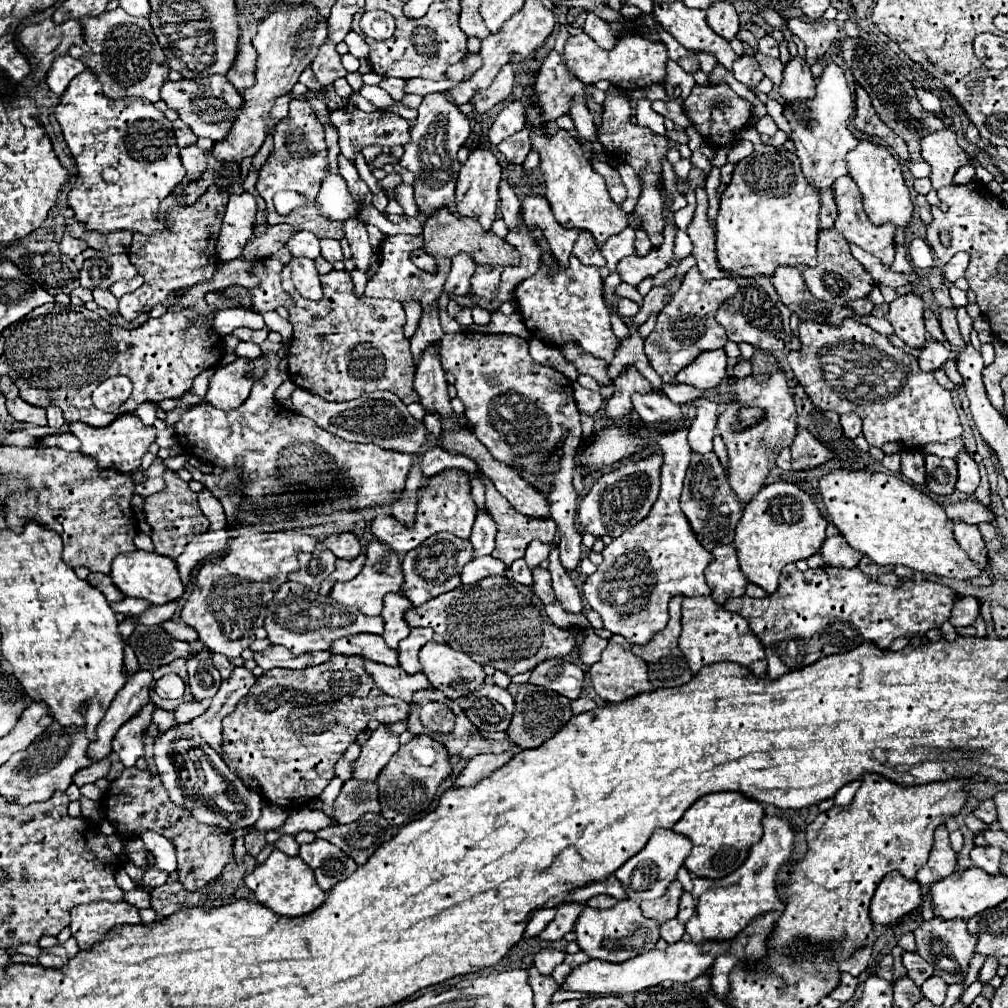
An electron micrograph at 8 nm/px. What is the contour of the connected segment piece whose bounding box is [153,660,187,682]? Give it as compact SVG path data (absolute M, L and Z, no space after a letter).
M173 660L171 664L159 668L159 670L153 672L153 674L157 674L157 678L159 678L161 674L167 674L167 672L175 672L175 674L179 674L179 676L183 678L183 682L187 682L187 666L185 666L185 660Z

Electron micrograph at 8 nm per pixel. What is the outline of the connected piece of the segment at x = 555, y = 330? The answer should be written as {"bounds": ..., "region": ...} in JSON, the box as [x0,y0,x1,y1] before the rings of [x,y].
{"bounds":[515,252,619,364],"region":[[[543,252],[539,272],[523,280],[523,284],[515,290],[523,322],[535,338],[551,346],[577,342],[591,356],[611,364],[615,350],[619,348],[619,340],[611,330],[611,314],[603,300],[603,280],[599,276],[599,268],[585,266],[575,256],[571,256],[569,262],[569,268],[561,270],[555,260]]]}

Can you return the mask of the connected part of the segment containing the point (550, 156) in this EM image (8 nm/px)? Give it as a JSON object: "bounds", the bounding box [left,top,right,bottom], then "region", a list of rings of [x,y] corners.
{"bounds":[529,124,629,248],"region":[[[545,124],[529,126],[533,148],[541,154],[541,170],[547,184],[547,200],[559,224],[565,228],[577,228],[591,232],[595,244],[601,248],[609,236],[619,234],[623,228],[629,226],[629,214],[617,206],[605,186],[605,180],[593,172],[591,162],[583,154],[581,144],[573,138],[571,132],[559,130],[555,136],[543,136]]]}

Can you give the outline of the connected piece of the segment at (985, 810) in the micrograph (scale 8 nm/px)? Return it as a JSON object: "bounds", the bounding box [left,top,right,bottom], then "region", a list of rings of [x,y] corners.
{"bounds":[973,800,997,824],"region":[[[983,800],[979,802],[979,806],[973,810],[973,814],[983,820],[985,824],[991,824],[997,820],[997,810],[995,810],[995,802],[993,800]]]}

